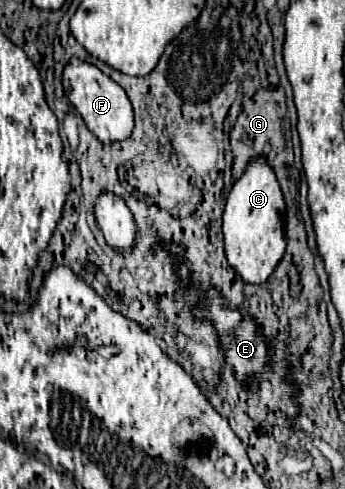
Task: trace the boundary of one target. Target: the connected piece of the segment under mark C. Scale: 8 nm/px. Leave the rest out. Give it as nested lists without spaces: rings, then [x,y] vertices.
[[[259,155],[243,171],[241,179],[233,183],[233,189],[227,197],[223,213],[223,235],[225,235],[225,253],[229,265],[237,275],[247,283],[265,283],[281,261],[287,241],[283,229],[285,201],[269,161]]]

